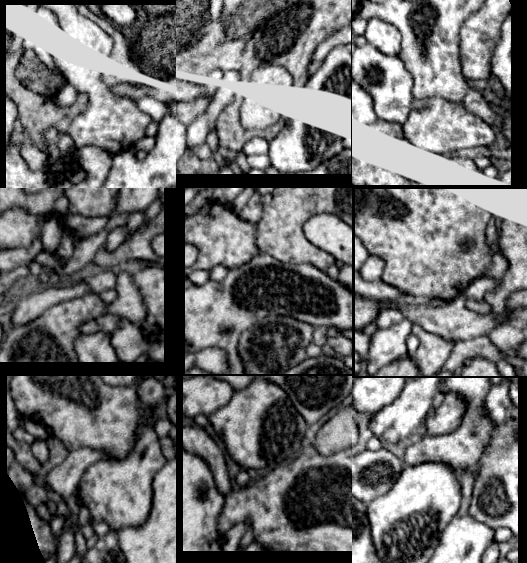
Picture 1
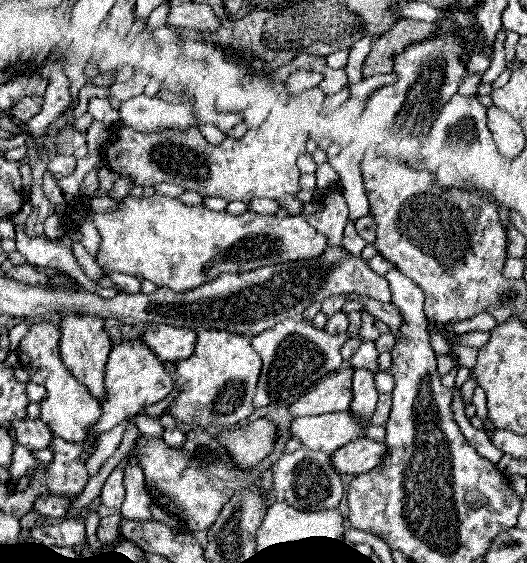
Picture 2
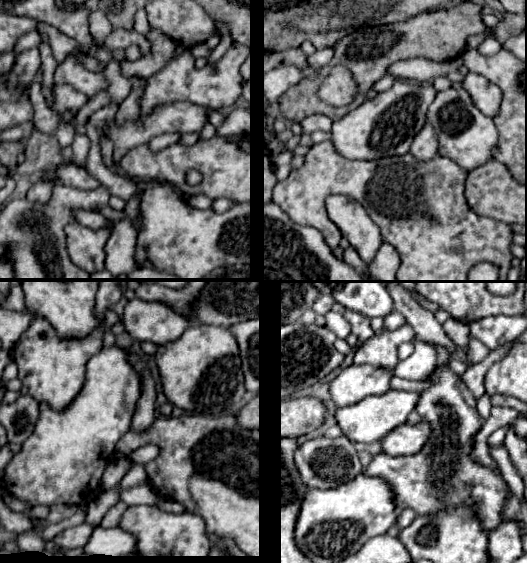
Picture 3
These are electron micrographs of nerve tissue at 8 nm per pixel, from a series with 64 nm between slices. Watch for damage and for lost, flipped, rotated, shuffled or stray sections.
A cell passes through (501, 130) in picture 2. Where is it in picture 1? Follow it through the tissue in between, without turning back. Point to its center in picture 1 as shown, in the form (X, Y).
(388, 39)

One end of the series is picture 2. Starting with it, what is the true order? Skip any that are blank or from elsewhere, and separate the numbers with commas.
2, 3, 1

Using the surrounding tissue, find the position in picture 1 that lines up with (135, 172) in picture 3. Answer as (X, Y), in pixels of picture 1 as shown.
(108, 265)

